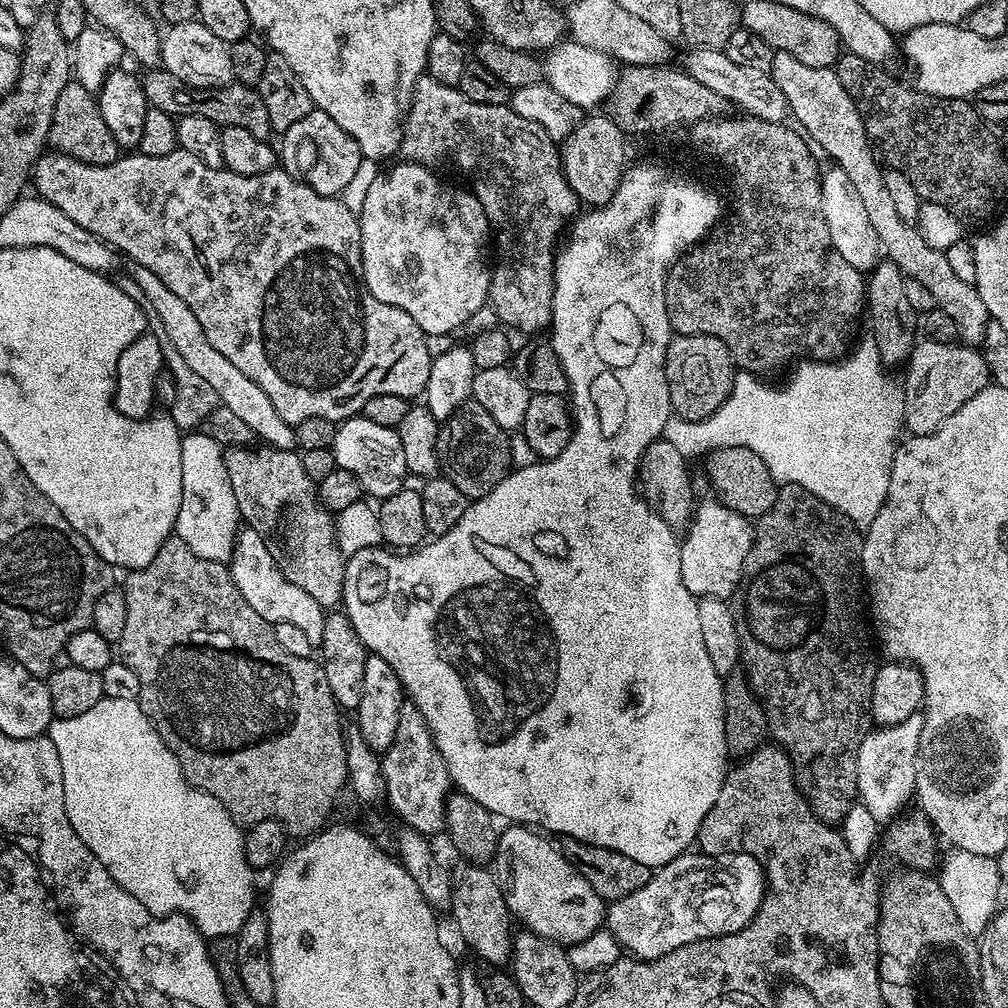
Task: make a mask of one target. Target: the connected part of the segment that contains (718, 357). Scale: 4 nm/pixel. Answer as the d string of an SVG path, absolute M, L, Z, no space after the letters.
M673 335L666 350L666 382L673 413L684 422L699 422L718 410L732 389L734 361L730 350L713 336Z

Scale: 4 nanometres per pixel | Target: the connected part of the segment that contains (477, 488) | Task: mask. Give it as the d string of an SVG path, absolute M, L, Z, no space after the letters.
M475 402L465 403L456 413L439 425L437 434L436 458L442 476L458 486L469 501L475 502L485 496L502 478L508 475L508 436L509 433L482 410Z

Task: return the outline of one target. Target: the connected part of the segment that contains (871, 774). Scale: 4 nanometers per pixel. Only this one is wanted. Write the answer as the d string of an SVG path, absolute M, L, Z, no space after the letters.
M923 711L910 714L910 718L906 718L904 722L898 722L897 724L885 724L883 726L873 727L873 732L870 731L864 736L863 752L861 752L861 770L858 771L858 800L866 806L866 809L873 815L874 819L879 822L888 822L893 818L901 815L909 807L908 799L913 799L916 791L916 759L918 758L918 738L922 734L922 726L924 725L924 713Z

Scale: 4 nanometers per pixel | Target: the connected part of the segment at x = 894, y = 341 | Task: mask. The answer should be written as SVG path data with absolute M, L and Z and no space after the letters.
M884 258L866 276L866 316L872 319L871 339L875 340L885 365L903 365L918 343L918 313L906 299L906 277L890 259Z

